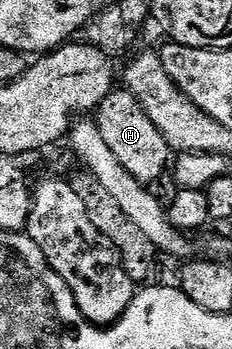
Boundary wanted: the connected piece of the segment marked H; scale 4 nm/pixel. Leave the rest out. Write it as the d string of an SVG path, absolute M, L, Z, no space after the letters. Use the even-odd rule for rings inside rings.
M114 90L108 98L97 107L95 121L103 139L107 142L108 149L115 153L115 158L123 162L123 170L131 174L140 184L153 186L153 183L165 172L165 167L170 167L171 150L155 130L155 122L147 116L143 106L128 92L128 90ZM121 91L121 92L120 92ZM170 156L170 160L169 160Z

